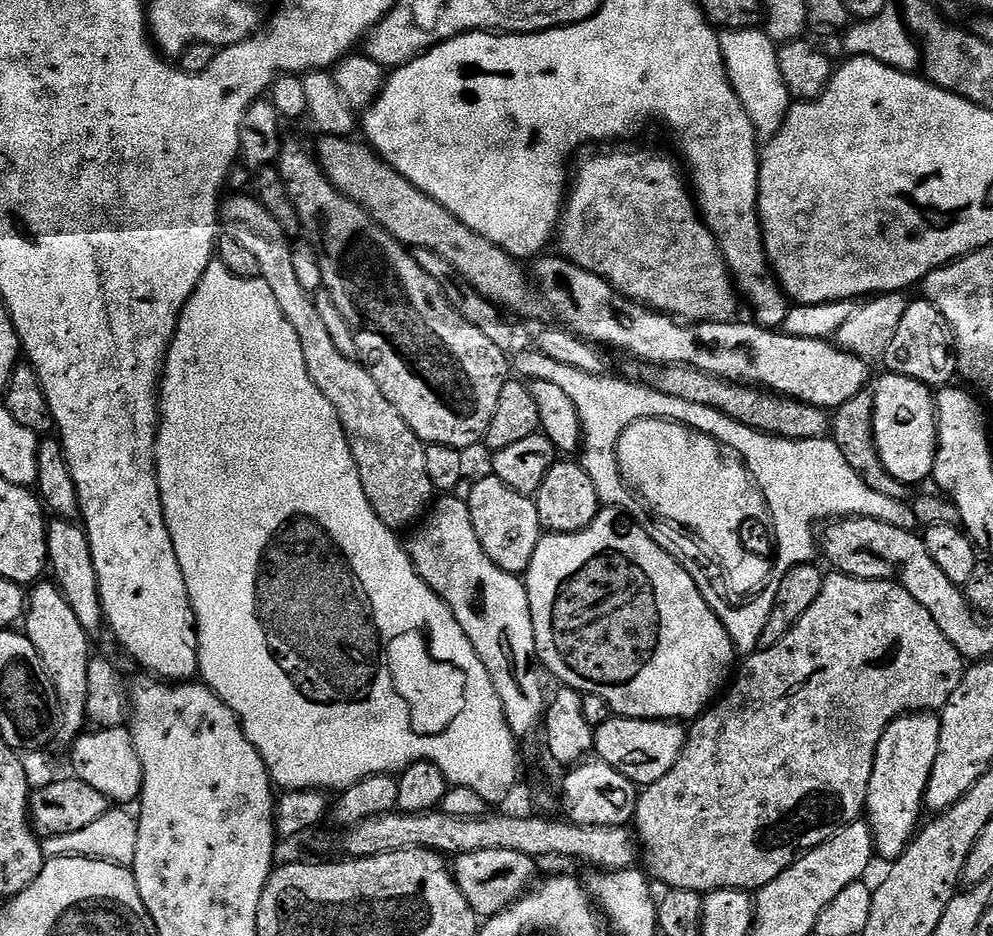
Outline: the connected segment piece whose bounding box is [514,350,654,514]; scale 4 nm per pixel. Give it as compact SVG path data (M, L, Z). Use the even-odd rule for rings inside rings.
M539 350L519 352L517 351L514 356L514 372L517 377L528 382L533 380L554 382L554 386L560 387L565 394L570 394L570 402L574 402L574 406L578 410L578 418L582 422L582 430L584 431L582 445L584 472L590 478L590 482L594 482L594 490L598 490L601 505L619 508L626 514L631 513L632 492L621 488L620 479L617 479L616 476L617 435L622 430L626 430L631 421L653 416L653 389L644 382L631 384L628 380L618 380L612 376L613 374L602 376L582 374L582 370L574 370L574 366L565 366L562 362L554 362L554 358L542 354Z

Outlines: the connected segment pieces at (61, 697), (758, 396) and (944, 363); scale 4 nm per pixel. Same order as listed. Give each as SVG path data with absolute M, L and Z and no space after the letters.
M40 582L27 593L26 615L22 621L22 631L28 641L38 650L38 658L46 666L52 688L56 691L58 705L58 740L70 746L85 731L89 723L88 695L90 694L90 655L88 640L90 634L78 622L70 602L55 583Z
M652 366L647 369L647 383L657 393L673 396L676 400L685 400L688 404L697 404L700 408L713 408L748 428L757 428L760 432L772 432L773 437L782 440L823 440L830 432L830 416L825 409L803 404L801 400L792 400L788 396L777 396L775 392L750 388L747 384L732 384L717 376L699 372L682 366Z
M917 298L909 303L898 331L894 333L894 338L890 338L890 346L886 346L882 364L885 364L888 372L914 378L929 386L948 386L957 379L956 345L952 328L929 300Z

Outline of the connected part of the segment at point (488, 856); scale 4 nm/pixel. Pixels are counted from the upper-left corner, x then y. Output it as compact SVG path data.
M478 850L478 854L455 857L456 885L462 890L466 902L475 910L477 917L491 918L505 912L533 887L537 861L514 850Z

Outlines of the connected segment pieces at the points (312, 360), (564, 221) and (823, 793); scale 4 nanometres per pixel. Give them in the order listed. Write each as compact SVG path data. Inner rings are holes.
M251 195L230 196L222 204L223 227L227 235L242 242L246 250L251 250L258 257L260 279L270 286L274 298L278 298L278 306L282 306L282 314L286 314L286 322L294 326L294 334L298 334L298 342L302 342L306 370L310 370L314 386L326 394L330 406L334 406L342 422L344 433L348 435L348 445L362 478L362 490L366 490L366 498L374 514L378 514L387 528L411 529L417 523L415 520L425 515L434 500L430 474L426 474L424 441L416 437L410 426L406 426L402 414L398 414L398 410L386 402L382 390L378 390L378 382L374 382L363 363L351 356L344 356L342 350L334 346L334 338L330 338L326 331L326 322L322 322L322 314L313 293L307 292L294 274L293 241L284 233L282 226L270 218L259 199Z
M616 146L613 152L600 152L597 156L592 156L589 160L584 160L580 164L580 169L575 169L570 180L570 191L566 196L566 207L560 217L560 227L558 229L559 251L565 260L578 265L582 270L588 270L598 274L602 279L610 281L615 288L627 296L628 299L643 304L646 308L652 308L656 312L662 312L665 316L673 317L681 322L694 324L727 324L735 321L736 316L736 296L737 289L734 287L734 277L728 270L728 264L724 260L724 254L720 250L720 244L716 241L712 231L704 223L698 205L690 191L689 181L682 171L681 165L671 160L668 156L663 156L660 152L651 152L648 148L636 148L633 152L627 152L624 146Z
M835 570L825 575L818 598L814 598L810 610L806 610L806 614L798 618L798 622L786 634L786 638L782 638L782 642L774 646L751 653L745 660L748 661L739 665L730 687L723 693L722 698L715 701L711 710L691 721L687 729L688 740L678 762L674 762L670 774L658 778L658 782L647 785L639 793L634 832L642 849L642 864L644 860L643 867L653 881L661 880L668 888L694 890L701 894L723 888L751 893L774 882L774 878L778 878L778 874L786 871L803 853L817 848L819 844L825 844L845 826L861 819L868 802L868 783L874 770L876 747L890 722L894 722L897 716L939 713L946 706L946 702L950 702L950 694L958 690L958 682L962 675L962 658L958 650L954 650L954 646L945 638L942 630L938 630L938 622L930 618L930 610L926 610L926 606L919 602L914 602L914 598L910 598L906 589L889 580L859 580Z

